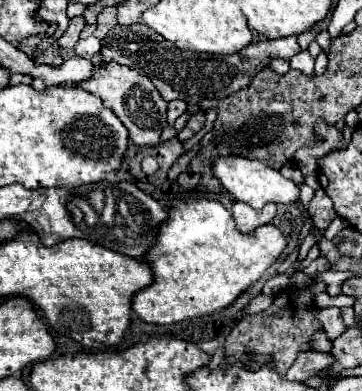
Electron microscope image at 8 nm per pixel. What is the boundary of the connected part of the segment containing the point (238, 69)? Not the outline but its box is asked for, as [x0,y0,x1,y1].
[100,23,300,103]

